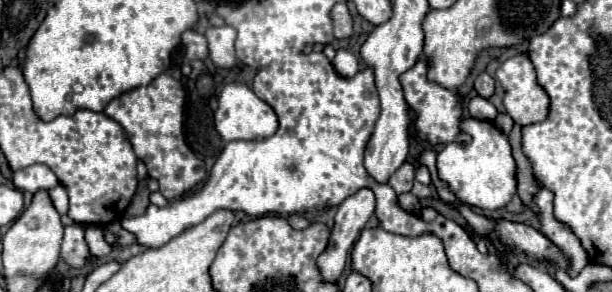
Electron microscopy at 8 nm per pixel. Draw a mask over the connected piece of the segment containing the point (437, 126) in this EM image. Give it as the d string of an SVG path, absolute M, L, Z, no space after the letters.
M421 57L413 69L409 69L405 75L401 75L401 85L405 91L405 99L409 107L415 111L417 121L415 127L419 131L421 139L431 141L433 145L439 143L451 143L451 141L469 141L465 133L459 131L459 121L461 121L461 103L455 91L443 89L437 83L431 83L427 79L427 59Z

